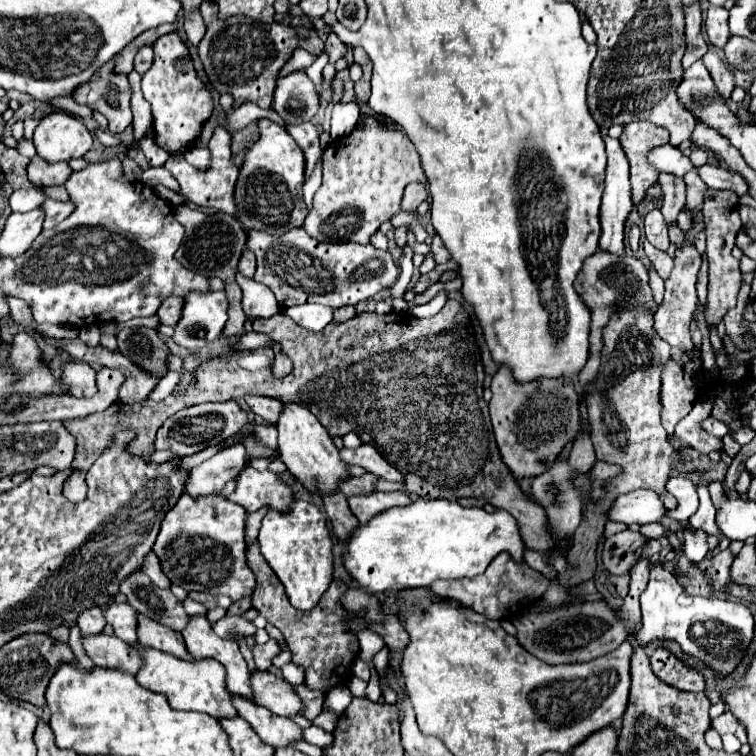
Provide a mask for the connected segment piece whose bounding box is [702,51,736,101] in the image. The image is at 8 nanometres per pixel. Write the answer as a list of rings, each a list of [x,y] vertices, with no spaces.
[[[708,51],[708,53],[702,57],[702,61],[704,61],[706,69],[710,71],[710,75],[712,75],[712,79],[714,79],[714,83],[716,83],[720,95],[728,101],[732,89],[736,87],[736,81],[734,81],[734,73],[732,73],[732,69],[720,59],[720,55],[718,55],[716,51]]]

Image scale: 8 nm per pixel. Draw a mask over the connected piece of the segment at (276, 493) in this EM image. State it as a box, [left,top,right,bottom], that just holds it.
[228,465,292,513]

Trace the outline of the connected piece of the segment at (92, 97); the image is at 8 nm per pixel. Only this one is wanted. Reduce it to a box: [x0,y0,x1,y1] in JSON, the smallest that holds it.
[74,63,132,133]

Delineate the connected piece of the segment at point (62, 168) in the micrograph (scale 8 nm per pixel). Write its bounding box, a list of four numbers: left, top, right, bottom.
[28,157,72,187]

